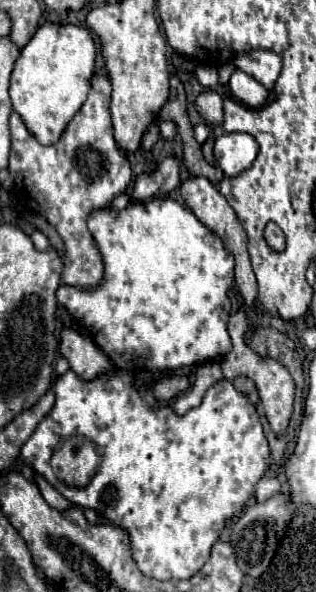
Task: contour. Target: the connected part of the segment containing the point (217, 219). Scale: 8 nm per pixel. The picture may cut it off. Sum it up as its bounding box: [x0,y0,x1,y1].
[180,176,258,306]

